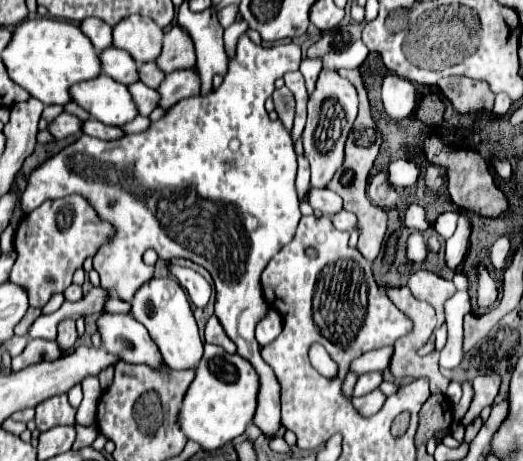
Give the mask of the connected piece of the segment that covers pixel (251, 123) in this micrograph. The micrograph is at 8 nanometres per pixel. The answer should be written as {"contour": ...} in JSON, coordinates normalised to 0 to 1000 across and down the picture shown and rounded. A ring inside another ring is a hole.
{"contour":[[[461,74],[457,87],[453,87],[453,108],[449,108],[449,121],[446,126],[434,126],[438,130],[438,148],[434,148],[434,161],[426,169],[426,182],[400,200],[396,208],[361,208],[354,217],[342,217],[338,226],[331,226],[315,252],[300,265],[293,265],[277,286],[266,286],[266,291],[247,291],[247,295],[235,295],[231,304],[212,304],[212,308],[197,308],[197,304],[185,304],[185,299],[174,299],[174,295],[151,295],[140,312],[124,317],[120,325],[113,325],[109,334],[101,334],[98,343],[90,343],[82,356],[75,356],[52,386],[52,408],[48,408],[48,421],[44,421],[44,460],[59,460],[63,451],[71,451],[75,443],[82,443],[86,434],[109,434],[109,430],[120,430],[128,421],[151,421],[159,425],[178,451],[182,460],[189,460],[189,477],[205,477],[212,490],[220,490],[220,512],[197,529],[197,538],[189,538],[189,547],[182,547],[178,555],[178,581],[189,590],[193,599],[193,620],[220,638],[224,646],[231,646],[235,655],[247,655],[254,646],[254,638],[268,625],[272,616],[287,607],[294,599],[294,577],[281,575],[273,566],[273,551],[281,538],[296,538],[304,560],[308,564],[327,564],[327,560],[358,560],[380,577],[388,577],[407,612],[411,612],[411,685],[419,690],[423,707],[430,711],[430,725],[449,742],[453,751],[453,768],[472,777],[472,785],[484,790],[488,807],[495,807],[495,885],[488,889],[488,920],[503,933],[503,941],[511,950],[526,946],[537,915],[533,915],[533,855],[537,855],[537,842],[533,842],[533,829],[522,811],[522,798],[499,777],[499,755],[488,738],[488,707],[491,698],[507,685],[511,677],[511,655],[503,646],[503,633],[499,633],[499,612],[495,612],[495,599],[503,590],[503,581],[511,577],[511,568],[545,534],[556,525],[560,508],[564,508],[564,495],[572,486],[572,473],[576,473],[576,456],[572,456],[572,434],[568,434],[568,416],[564,416],[564,373],[568,373],[568,338],[564,338],[564,325],[560,325],[560,308],[556,308],[556,295],[553,286],[545,282],[545,273],[533,265],[533,260],[518,260],[511,239],[507,239],[507,217],[522,204],[526,187],[522,178],[530,169],[537,169],[545,156],[553,152],[572,152],[572,134],[576,134],[576,104],[568,95],[549,95],[549,100],[526,100],[526,104],[514,104],[507,108],[503,100],[491,100],[476,87],[472,74]],[[208,434],[220,434],[220,447],[208,451]]]}

